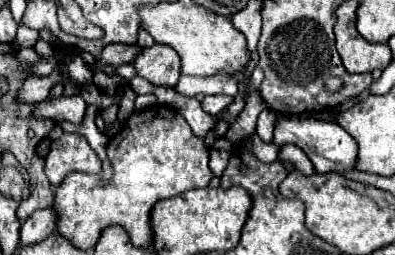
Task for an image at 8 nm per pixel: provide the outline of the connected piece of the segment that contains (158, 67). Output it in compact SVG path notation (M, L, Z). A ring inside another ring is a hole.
M154 44L142 50L142 54L134 60L134 68L138 76L148 82L174 88L180 78L180 56L170 46Z

